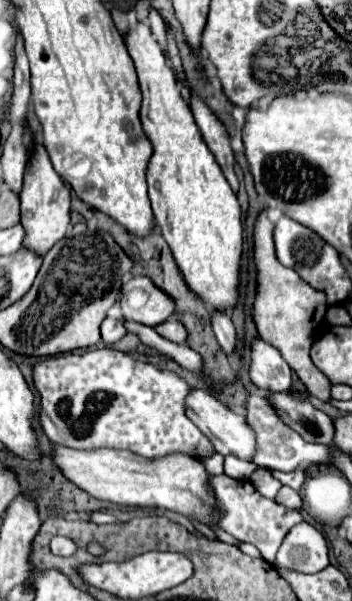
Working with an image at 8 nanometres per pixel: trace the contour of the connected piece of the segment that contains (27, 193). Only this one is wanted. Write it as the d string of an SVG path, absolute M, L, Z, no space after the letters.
M40 142L34 144L34 156L30 156L30 162L26 166L24 186L20 192L20 224L24 226L22 248L30 250L40 258L44 258L48 250L60 238L64 238L66 228L70 224L70 192L52 168L50 158Z

